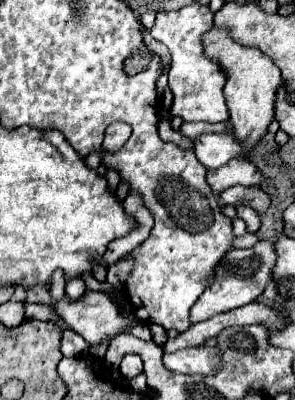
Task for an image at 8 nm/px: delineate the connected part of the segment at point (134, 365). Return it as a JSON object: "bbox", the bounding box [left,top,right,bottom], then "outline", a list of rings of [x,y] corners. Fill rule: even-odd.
{"bbox":[119,354,143,378],"outline":[[[127,354],[127,356],[123,356],[119,370],[121,370],[121,374],[123,374],[125,378],[133,378],[133,376],[141,374],[141,372],[143,372],[143,360],[141,360],[141,356],[137,356],[137,354]]]}

